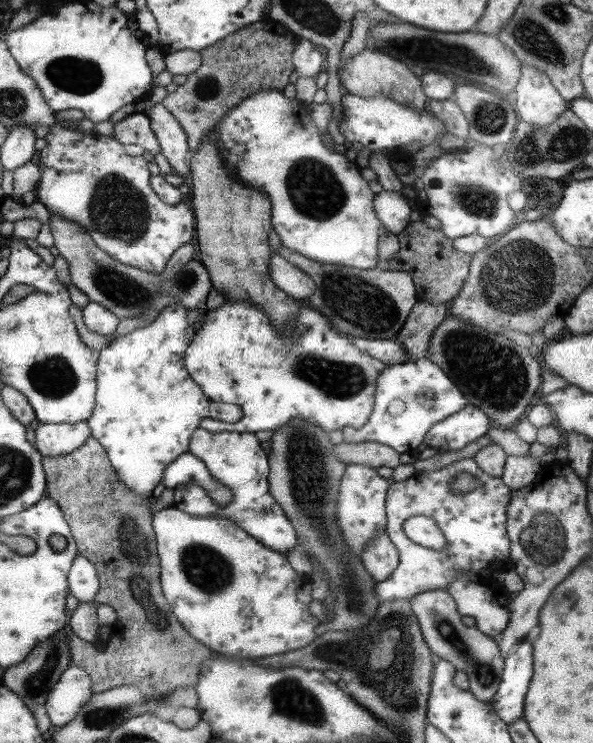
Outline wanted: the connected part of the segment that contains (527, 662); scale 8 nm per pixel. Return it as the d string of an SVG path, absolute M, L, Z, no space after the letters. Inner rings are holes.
M520 642L506 657L502 681L490 704L496 714L512 724L516 718L523 718L526 692L532 680L532 644Z

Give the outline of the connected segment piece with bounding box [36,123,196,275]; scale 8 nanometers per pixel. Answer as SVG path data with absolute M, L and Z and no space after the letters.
M55 123L48 128L46 148L42 148L37 155L42 173L36 187L37 202L42 203L51 215L80 224L93 238L99 250L106 252L113 260L160 275L168 267L178 248L195 241L196 218L188 206L181 202L169 206L154 194L154 190L150 188L151 178L146 159L142 155L126 156L122 147L110 135L82 134L82 131L64 128Z

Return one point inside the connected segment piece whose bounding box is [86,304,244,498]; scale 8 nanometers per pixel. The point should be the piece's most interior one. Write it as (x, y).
(148, 406)

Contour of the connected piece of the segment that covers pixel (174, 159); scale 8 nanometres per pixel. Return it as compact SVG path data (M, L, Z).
M162 103L154 104L146 115L150 117L150 127L156 133L161 152L175 170L174 173L189 179L191 172L186 165L189 144L186 131L178 123L178 119L172 116L172 113Z

